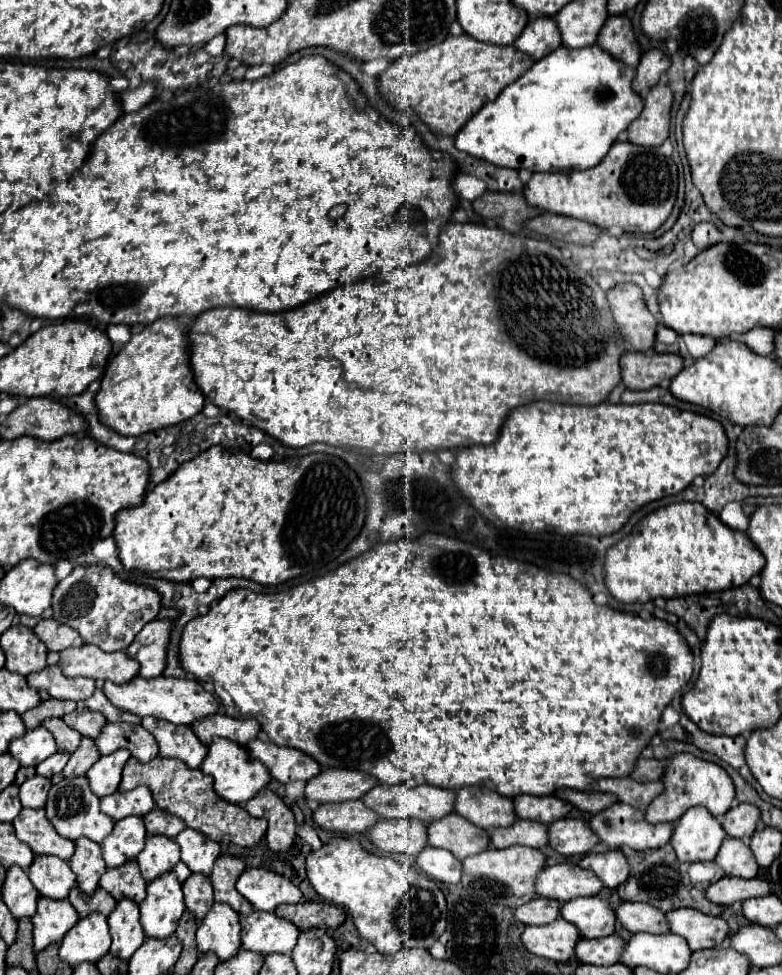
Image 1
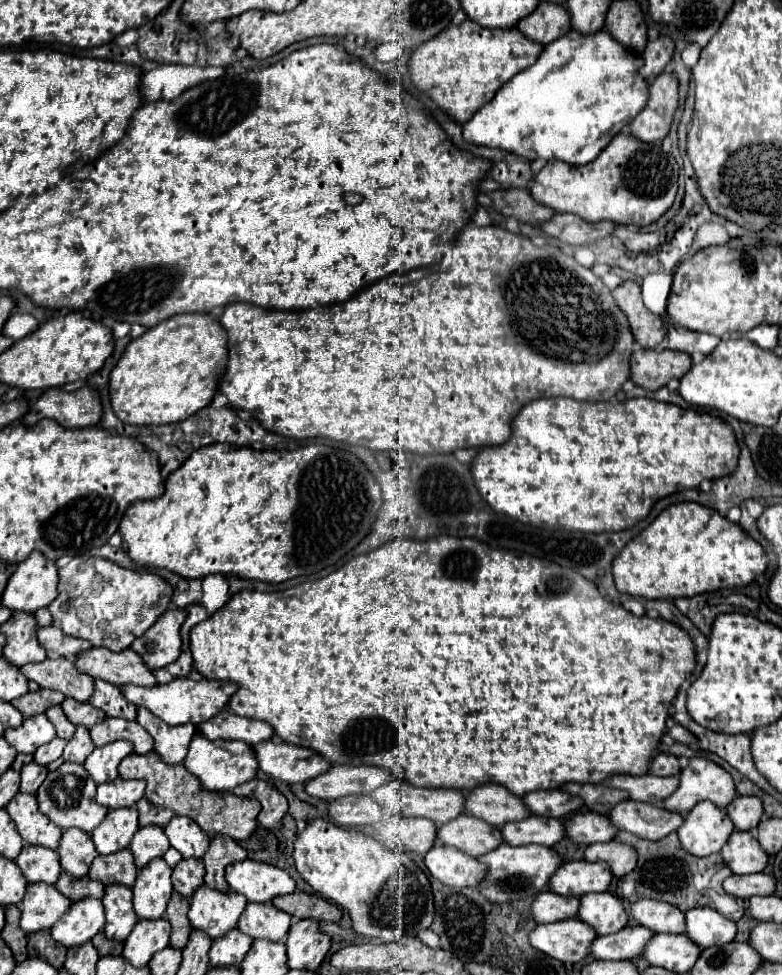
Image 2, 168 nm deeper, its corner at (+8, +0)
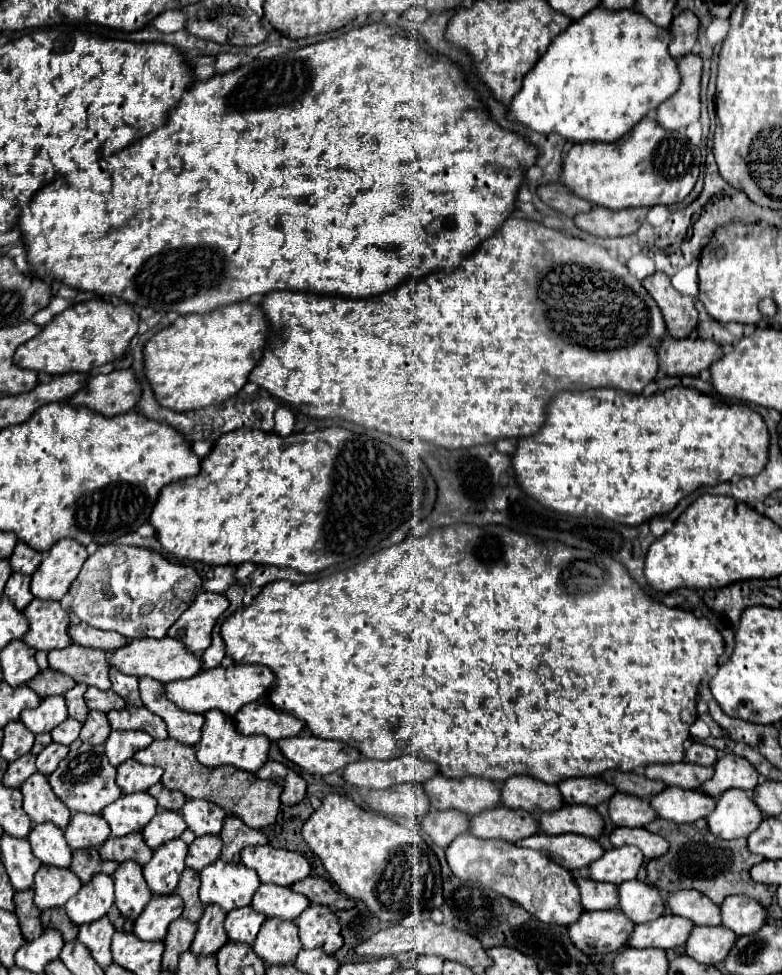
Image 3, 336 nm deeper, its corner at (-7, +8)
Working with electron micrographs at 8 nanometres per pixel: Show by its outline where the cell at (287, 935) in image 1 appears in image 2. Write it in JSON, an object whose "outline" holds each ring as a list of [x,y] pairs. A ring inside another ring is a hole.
{"outline":[[[247,903],[237,927],[253,939],[283,941],[291,927],[289,913],[263,903]]]}

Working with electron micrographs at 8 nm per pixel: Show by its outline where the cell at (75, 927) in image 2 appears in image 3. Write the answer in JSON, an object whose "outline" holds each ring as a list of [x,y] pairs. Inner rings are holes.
{"outline":[[[94,875],[90,883],[72,897],[66,905],[66,913],[74,925],[88,925],[108,915],[114,905],[114,883],[110,875]]]}

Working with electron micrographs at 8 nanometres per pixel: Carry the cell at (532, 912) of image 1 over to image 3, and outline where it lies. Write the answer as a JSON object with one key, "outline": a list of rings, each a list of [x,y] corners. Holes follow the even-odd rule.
{"outline":[[[576,879],[580,895],[582,895],[582,907],[584,911],[598,911],[598,909],[616,909],[618,907],[618,895],[616,885],[612,883],[598,883],[592,879]]]}

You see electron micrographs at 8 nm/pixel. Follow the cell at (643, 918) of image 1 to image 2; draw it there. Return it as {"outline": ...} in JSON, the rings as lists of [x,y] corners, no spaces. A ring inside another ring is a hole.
{"outline":[[[641,899],[631,905],[629,915],[635,923],[655,929],[655,933],[685,933],[673,929],[685,929],[685,913],[667,901]]]}

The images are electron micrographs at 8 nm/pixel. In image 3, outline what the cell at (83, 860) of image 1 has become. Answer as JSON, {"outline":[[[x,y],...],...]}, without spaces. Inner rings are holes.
{"outline":[[[76,813],[68,827],[64,829],[68,845],[78,849],[98,849],[110,837],[110,825],[104,821],[102,815],[84,815]]]}

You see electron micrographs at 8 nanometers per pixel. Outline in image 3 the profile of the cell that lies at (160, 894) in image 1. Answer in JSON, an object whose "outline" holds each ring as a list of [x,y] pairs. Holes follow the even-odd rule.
{"outline":[[[172,839],[154,851],[148,865],[144,865],[144,877],[152,895],[172,895],[178,887],[178,879],[184,871],[188,845],[182,839]]]}

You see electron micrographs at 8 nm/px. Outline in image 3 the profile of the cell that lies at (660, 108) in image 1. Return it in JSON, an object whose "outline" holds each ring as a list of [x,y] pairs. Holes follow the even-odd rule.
{"outline":[[[688,53],[678,59],[682,83],[678,91],[656,109],[656,121],[668,131],[680,131],[700,117],[700,75],[702,59]]]}

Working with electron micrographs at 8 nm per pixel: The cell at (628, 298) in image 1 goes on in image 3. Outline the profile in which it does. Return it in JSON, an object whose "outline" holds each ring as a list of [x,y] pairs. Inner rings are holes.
{"outline":[[[654,273],[642,281],[644,289],[648,289],[650,297],[660,307],[668,335],[674,339],[686,339],[698,325],[696,299],[680,295],[672,285],[668,275]]]}

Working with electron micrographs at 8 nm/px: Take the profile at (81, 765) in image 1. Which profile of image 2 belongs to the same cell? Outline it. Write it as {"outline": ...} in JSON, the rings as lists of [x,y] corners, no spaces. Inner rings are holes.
{"outline":[[[79,725],[75,735],[67,741],[67,747],[63,751],[63,759],[65,761],[73,761],[73,763],[83,763],[85,757],[95,749],[91,737],[89,737],[89,729]]]}

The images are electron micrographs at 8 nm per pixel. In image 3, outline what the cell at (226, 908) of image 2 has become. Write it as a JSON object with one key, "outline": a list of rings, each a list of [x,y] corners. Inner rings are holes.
{"outline":[[[220,859],[202,869],[200,879],[200,901],[204,905],[220,905],[224,913],[248,907],[260,887],[260,879],[252,869],[246,869],[242,863],[232,865]]]}

